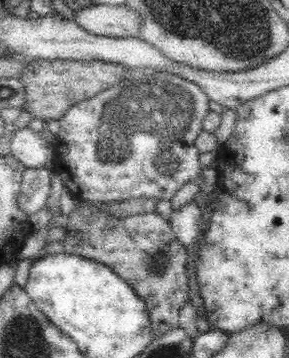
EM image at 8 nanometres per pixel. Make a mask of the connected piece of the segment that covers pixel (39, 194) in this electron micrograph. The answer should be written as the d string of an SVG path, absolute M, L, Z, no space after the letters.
M45 167L26 168L20 182L20 192L17 205L23 213L33 214L44 208L49 198L51 188L51 174Z

